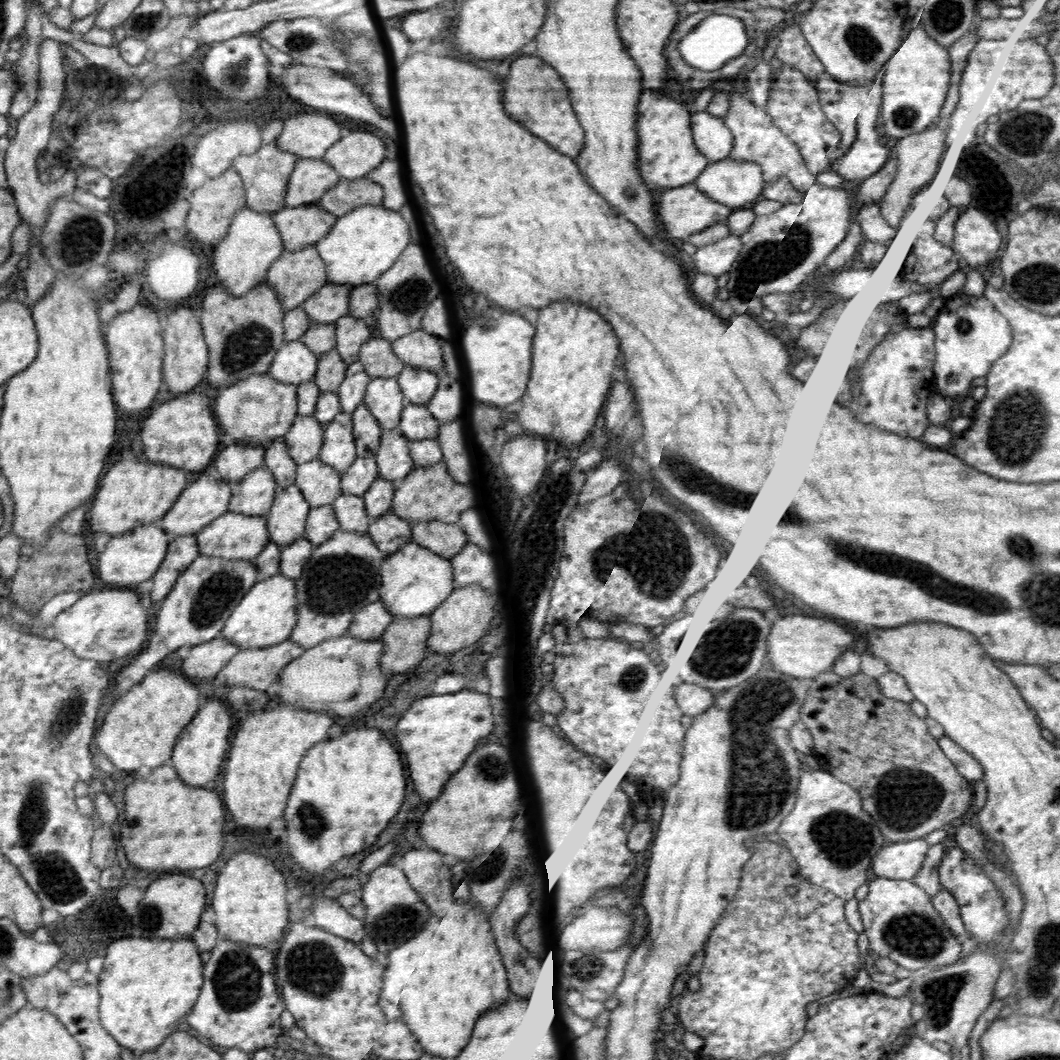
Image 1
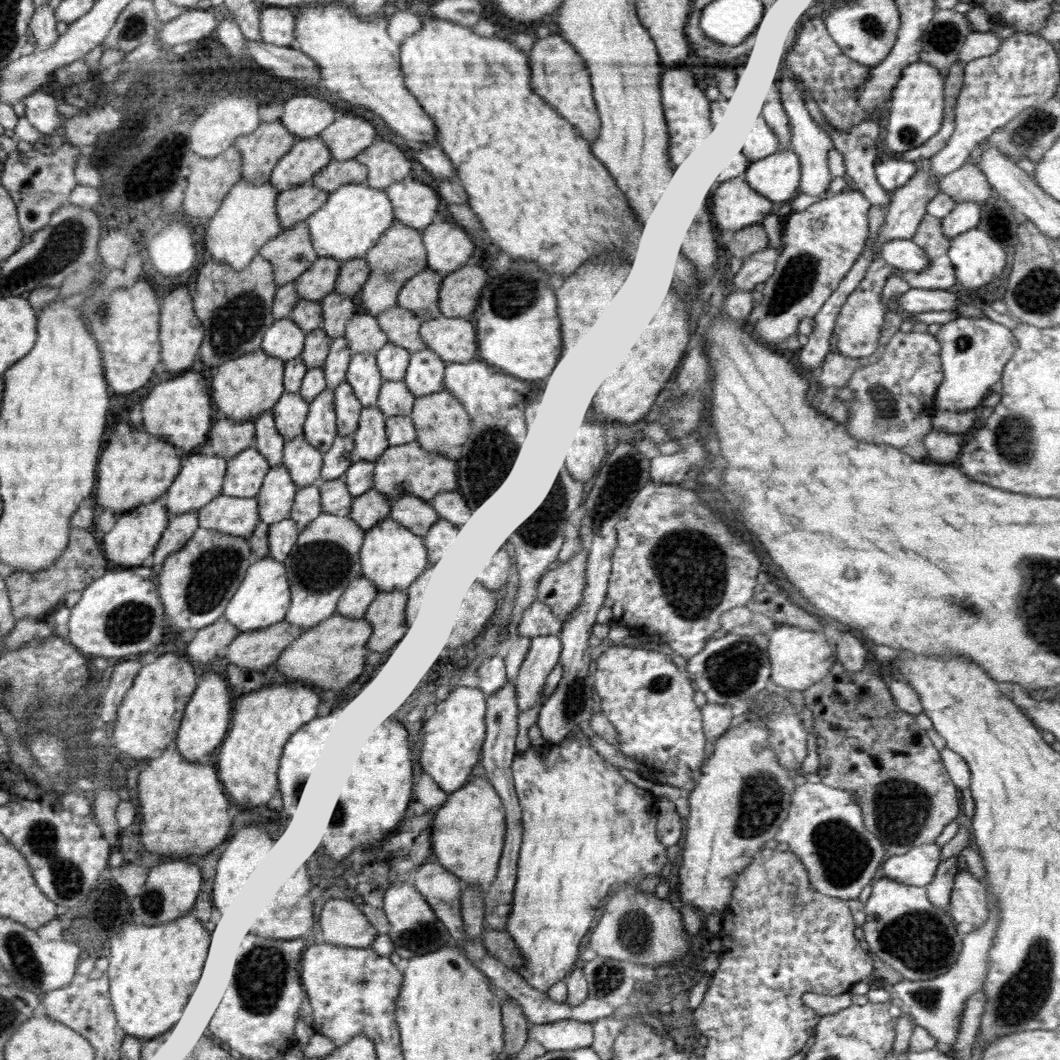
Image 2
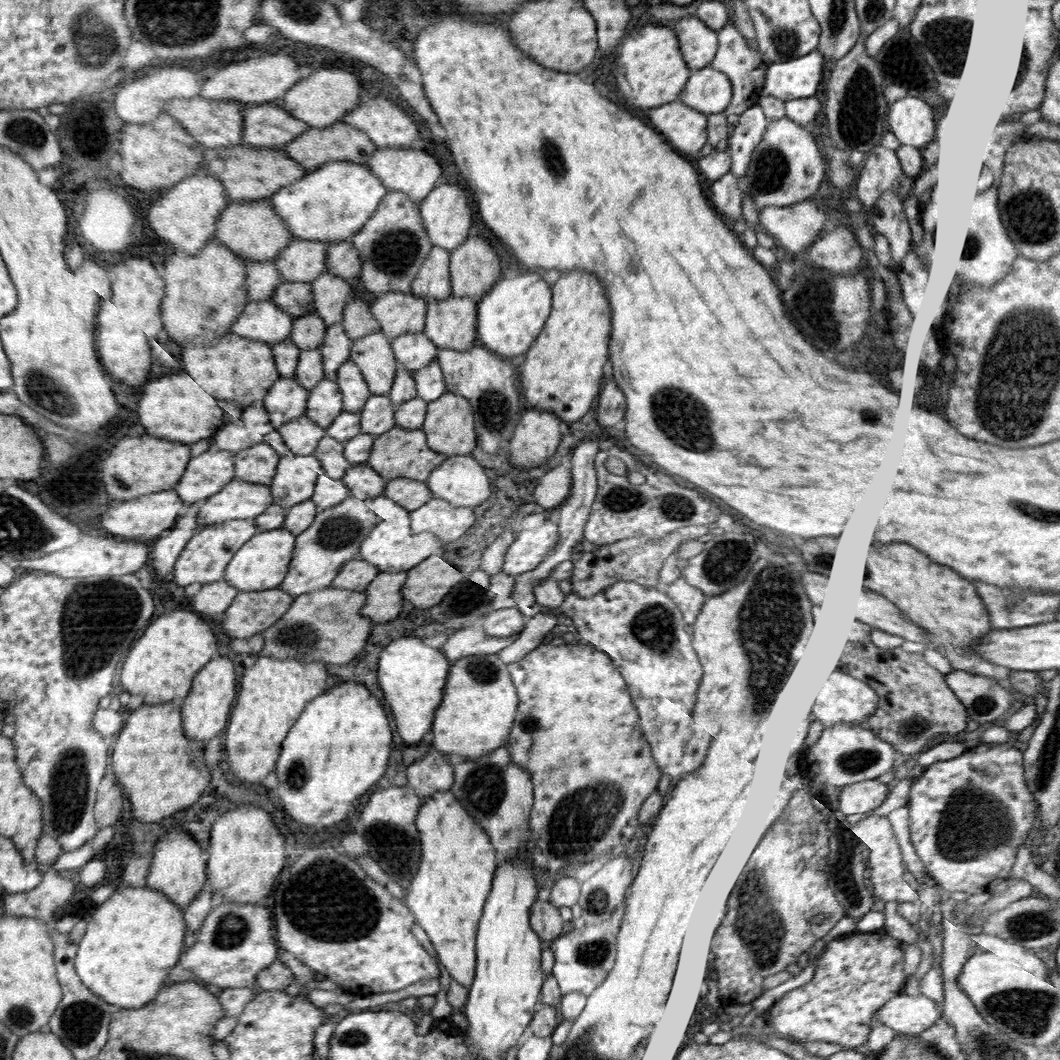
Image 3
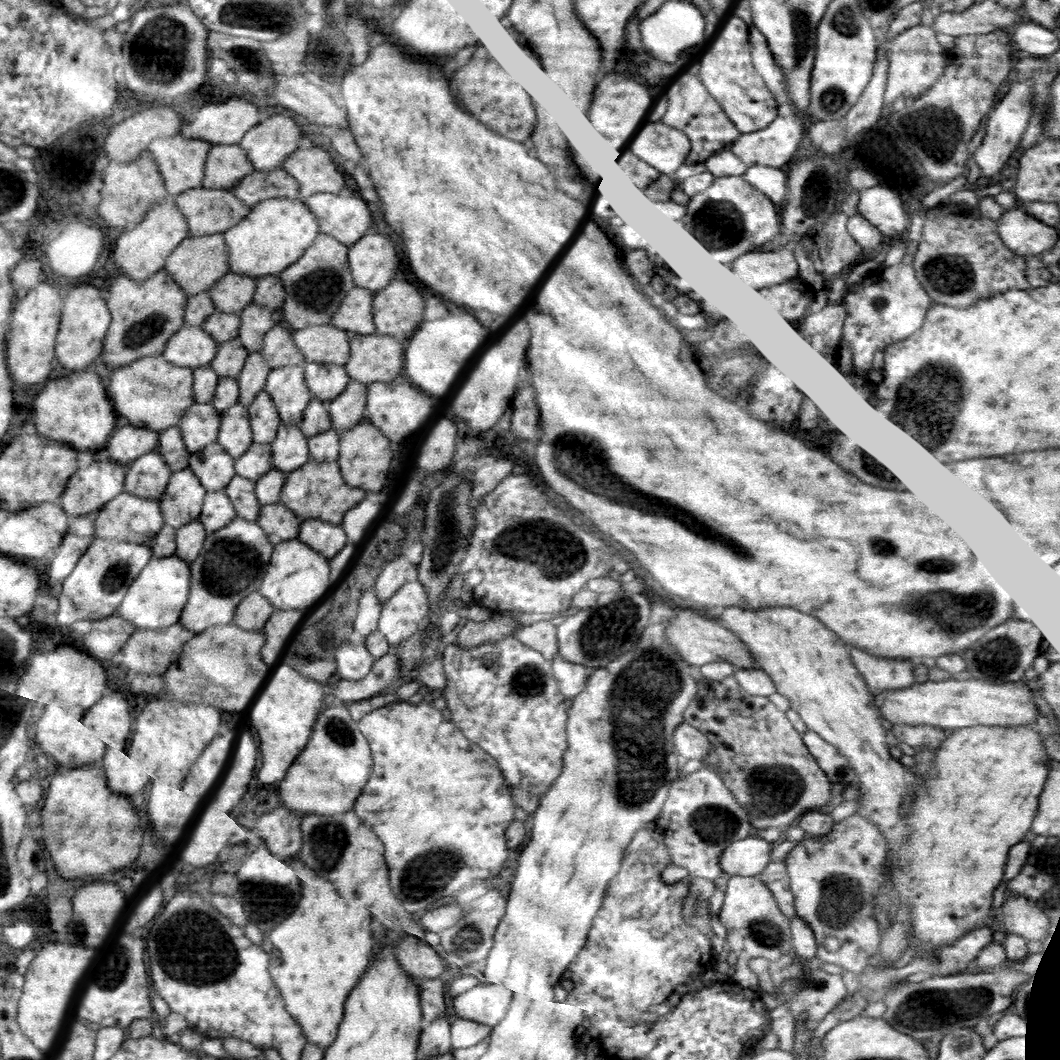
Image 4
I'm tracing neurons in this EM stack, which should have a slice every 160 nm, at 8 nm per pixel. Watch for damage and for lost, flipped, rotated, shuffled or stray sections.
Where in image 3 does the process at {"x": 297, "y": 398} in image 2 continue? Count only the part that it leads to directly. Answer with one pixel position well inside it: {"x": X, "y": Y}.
{"x": 289, "y": 398}

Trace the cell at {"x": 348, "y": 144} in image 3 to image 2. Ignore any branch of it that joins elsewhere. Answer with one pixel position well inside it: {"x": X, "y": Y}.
{"x": 338, "y": 174}

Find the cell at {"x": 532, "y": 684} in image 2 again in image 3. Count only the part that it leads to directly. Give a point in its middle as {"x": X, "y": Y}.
{"x": 535, "y": 544}

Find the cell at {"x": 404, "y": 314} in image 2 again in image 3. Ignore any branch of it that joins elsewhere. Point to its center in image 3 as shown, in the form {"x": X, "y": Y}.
{"x": 398, "y": 313}

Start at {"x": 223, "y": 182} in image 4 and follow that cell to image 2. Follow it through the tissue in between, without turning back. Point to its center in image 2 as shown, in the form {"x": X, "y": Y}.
{"x": 302, "y": 165}

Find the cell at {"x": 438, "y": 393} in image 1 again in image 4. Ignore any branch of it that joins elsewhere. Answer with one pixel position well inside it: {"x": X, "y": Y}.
{"x": 349, "y": 409}

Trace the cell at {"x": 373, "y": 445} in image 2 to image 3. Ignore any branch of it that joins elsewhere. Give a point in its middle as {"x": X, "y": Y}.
{"x": 377, "y": 419}

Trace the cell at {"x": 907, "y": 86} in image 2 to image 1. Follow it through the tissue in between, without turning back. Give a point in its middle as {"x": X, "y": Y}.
{"x": 918, "y": 69}

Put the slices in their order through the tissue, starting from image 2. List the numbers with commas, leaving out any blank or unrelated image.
2, 1, 4, 3

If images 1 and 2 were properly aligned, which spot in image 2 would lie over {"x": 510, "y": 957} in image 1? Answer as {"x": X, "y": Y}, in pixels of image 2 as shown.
{"x": 506, "y": 985}

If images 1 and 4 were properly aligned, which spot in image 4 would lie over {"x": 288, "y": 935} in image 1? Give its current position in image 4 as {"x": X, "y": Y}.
{"x": 167, "y": 910}

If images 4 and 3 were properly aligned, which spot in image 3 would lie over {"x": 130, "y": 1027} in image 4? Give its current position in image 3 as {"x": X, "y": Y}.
{"x": 260, "y": 985}

